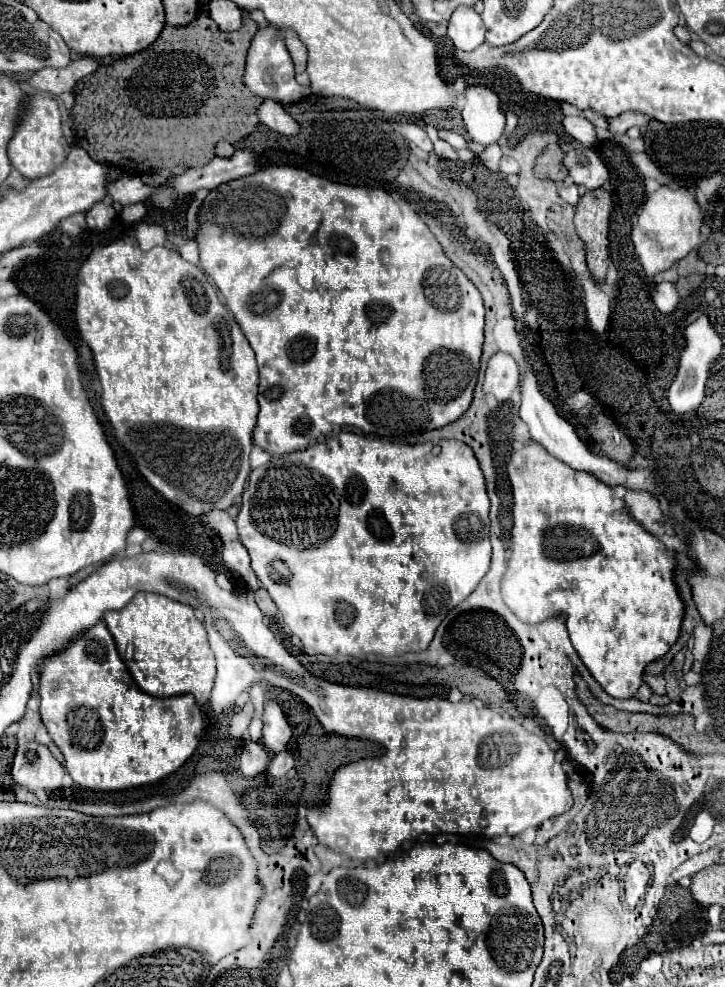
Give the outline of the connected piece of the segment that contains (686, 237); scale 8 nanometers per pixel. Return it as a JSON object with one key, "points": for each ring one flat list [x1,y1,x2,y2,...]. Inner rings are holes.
{"points":[[658,187,644,203,644,207,634,215,630,239,634,243,634,253,642,263,642,269,648,279,658,271,672,267,676,261,686,257,692,249,700,247,700,227,702,213,694,197,684,187]]}

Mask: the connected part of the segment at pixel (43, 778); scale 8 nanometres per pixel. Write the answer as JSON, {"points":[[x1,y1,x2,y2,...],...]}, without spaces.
{"points":[[28,741,18,743,14,763,12,763,12,779,16,785,26,787,28,791,46,791,52,793,62,787,64,769,50,753,46,745]]}

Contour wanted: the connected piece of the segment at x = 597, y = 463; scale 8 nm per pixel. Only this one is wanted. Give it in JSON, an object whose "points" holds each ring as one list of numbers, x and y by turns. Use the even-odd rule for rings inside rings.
{"points":[[528,369,526,377,524,377,524,383,522,383,522,405,520,405,520,417,522,421,530,427,530,435,534,441,538,441,550,455,554,455,556,459,560,461,566,461,572,469,580,469,580,471,586,471,590,475,594,475,596,479,604,481,606,485,624,485,624,487,630,487,630,489,646,489,654,495,662,493,662,487,658,485,658,481,654,479,654,483,646,483,646,477,648,477,648,471,646,469,634,469,634,471,628,471,626,467,620,467,618,463,614,463,612,459,608,457,598,457,594,453,590,453,590,449,578,439,574,427,562,419,554,407,554,403,550,399,546,399,540,391,538,391,538,383,536,383,536,377,532,373,532,369]]}

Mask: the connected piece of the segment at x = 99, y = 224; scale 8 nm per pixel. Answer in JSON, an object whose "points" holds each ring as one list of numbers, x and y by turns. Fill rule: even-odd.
{"points":[[98,201,96,205,92,205,92,209,86,213,86,223,90,229,94,231,104,231,112,225,112,221,116,219,116,211,108,201]]}

